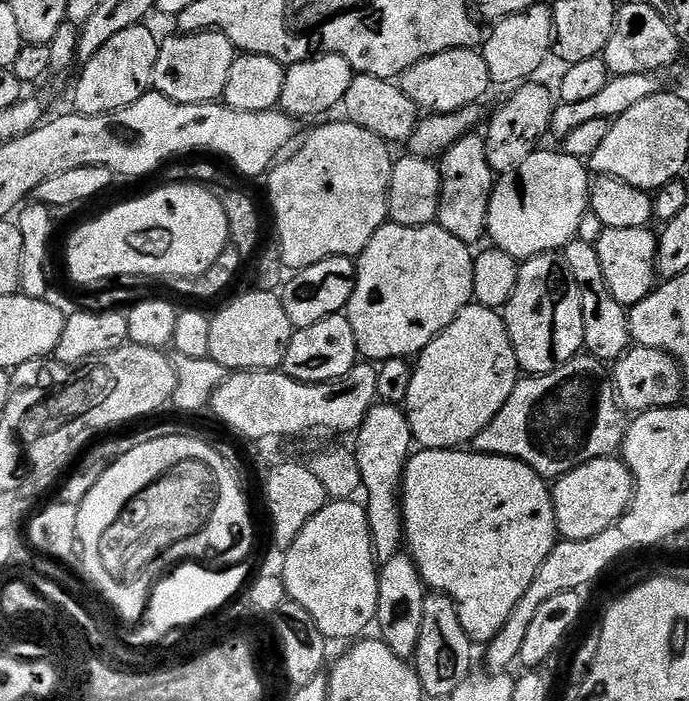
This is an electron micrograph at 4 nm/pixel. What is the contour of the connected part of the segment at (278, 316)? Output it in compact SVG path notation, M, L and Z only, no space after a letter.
M251 290L245 296L232 300L217 316L211 317L210 326L210 350L208 355L214 362L218 362L225 370L238 372L263 372L276 370L283 365L286 358L286 346L290 342L294 331L290 318L286 318L286 310L282 306L279 295L276 292L262 292Z

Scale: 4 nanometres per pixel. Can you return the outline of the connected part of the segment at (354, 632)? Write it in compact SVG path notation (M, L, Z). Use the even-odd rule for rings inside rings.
M355 499L332 500L321 512L314 514L310 522L294 538L294 542L283 553L284 590L287 599L293 604L302 606L310 618L314 618L314 626L324 635L325 641L348 640L355 641L363 637L367 628L373 627L378 610L378 563L373 552L371 528L368 525L365 505Z

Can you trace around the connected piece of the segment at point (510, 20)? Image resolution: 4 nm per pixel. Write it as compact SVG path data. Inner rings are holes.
M538 2L526 10L513 16L507 16L491 25L492 33L487 33L482 44L482 55L486 62L486 70L490 70L493 85L519 85L527 81L544 64L554 48L552 35L552 10L544 2Z

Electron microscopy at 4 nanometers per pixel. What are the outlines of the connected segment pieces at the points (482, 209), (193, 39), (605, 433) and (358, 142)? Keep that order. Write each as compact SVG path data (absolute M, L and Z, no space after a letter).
M469 134L442 153L438 160L440 169L440 205L437 221L442 230L454 234L458 242L476 246L485 239L488 231L488 207L492 189L496 187L497 173L486 162L486 142L483 135Z
M215 30L210 32L175 34L172 38L164 38L155 62L153 89L179 104L194 105L219 101L225 92L227 75L236 57L236 49L225 35Z
M581 354L553 372L521 379L514 394L506 398L506 406L502 406L496 417L476 435L474 448L487 456L520 460L539 476L559 478L591 460L600 460L603 456L615 457L624 441L625 427L626 413L616 398L616 390L612 387L605 365L594 356Z
M324 124L305 138L304 145L289 160L281 159L267 173L268 196L272 199L276 232L280 235L280 261L285 269L314 266L314 262L331 256L359 257L370 238L388 220L388 191L394 163L394 155L388 148L391 148L389 141L370 134L370 130L362 130L357 124Z

